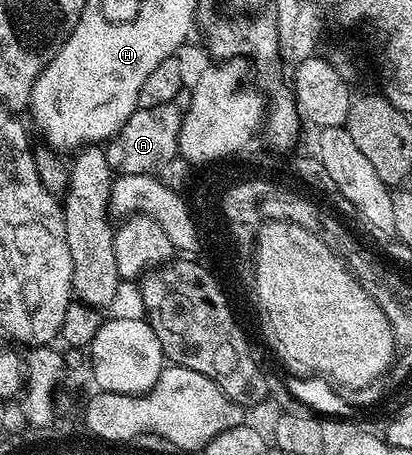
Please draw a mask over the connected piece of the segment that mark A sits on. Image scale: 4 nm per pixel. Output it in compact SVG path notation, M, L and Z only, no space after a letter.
M185 90L174 98L170 98L170 102L162 102L162 106L137 107L136 112L130 114L122 130L118 130L118 134L106 144L108 161L116 176L126 174L151 176L159 173L161 171L159 168L166 167L172 159L174 161L177 159L180 151L178 138L191 97L191 91Z

